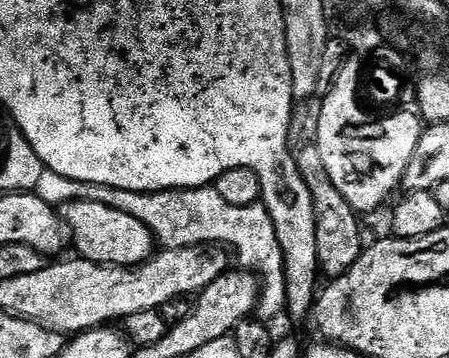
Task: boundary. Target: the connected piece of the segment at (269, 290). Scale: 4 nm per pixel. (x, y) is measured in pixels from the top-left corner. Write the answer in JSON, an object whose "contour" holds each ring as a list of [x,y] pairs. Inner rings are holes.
{"contour":[[[48,169],[43,173],[43,177],[39,177],[35,193],[54,209],[66,203],[91,201],[114,207],[123,213],[131,213],[131,217],[143,221],[143,225],[147,225],[147,229],[152,231],[154,236],[161,237],[164,231],[173,231],[171,243],[175,247],[224,245],[235,252],[236,262],[238,259],[241,262],[238,264],[244,270],[253,272],[263,280],[259,300],[260,314],[277,315],[285,311],[285,258],[281,252],[273,216],[264,202],[253,203],[249,207],[227,205],[227,201],[223,201],[223,197],[219,197],[219,193],[212,186],[175,191],[128,191],[75,181]]]}

